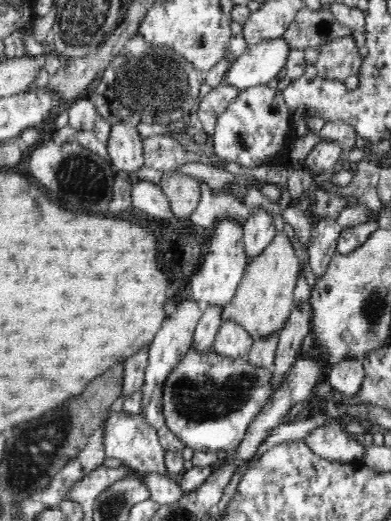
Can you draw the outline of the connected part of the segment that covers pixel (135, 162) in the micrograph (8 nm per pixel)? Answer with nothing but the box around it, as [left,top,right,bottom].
[105,123,144,175]

